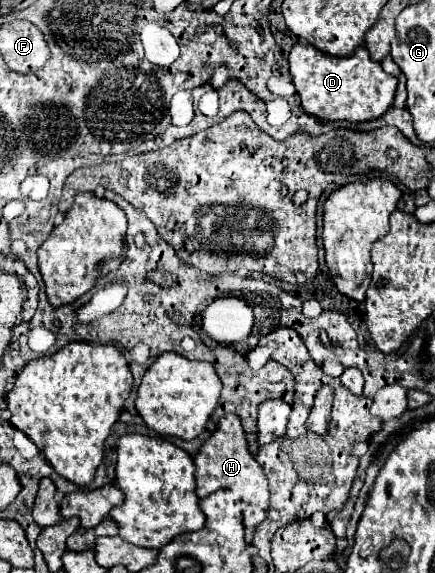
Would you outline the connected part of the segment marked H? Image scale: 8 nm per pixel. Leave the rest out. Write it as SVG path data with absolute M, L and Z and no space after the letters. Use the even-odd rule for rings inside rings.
M225 414L219 420L217 430L203 442L199 452L193 456L193 462L195 462L195 480L197 480L195 494L199 498L205 498L219 488L235 490L235 492L239 492L239 496L243 500L245 528L255 528L259 522L263 522L263 518L267 516L267 510L269 510L267 478L265 478L261 466L255 462L253 454L249 452L249 446L247 446L247 440L245 440L237 414Z

